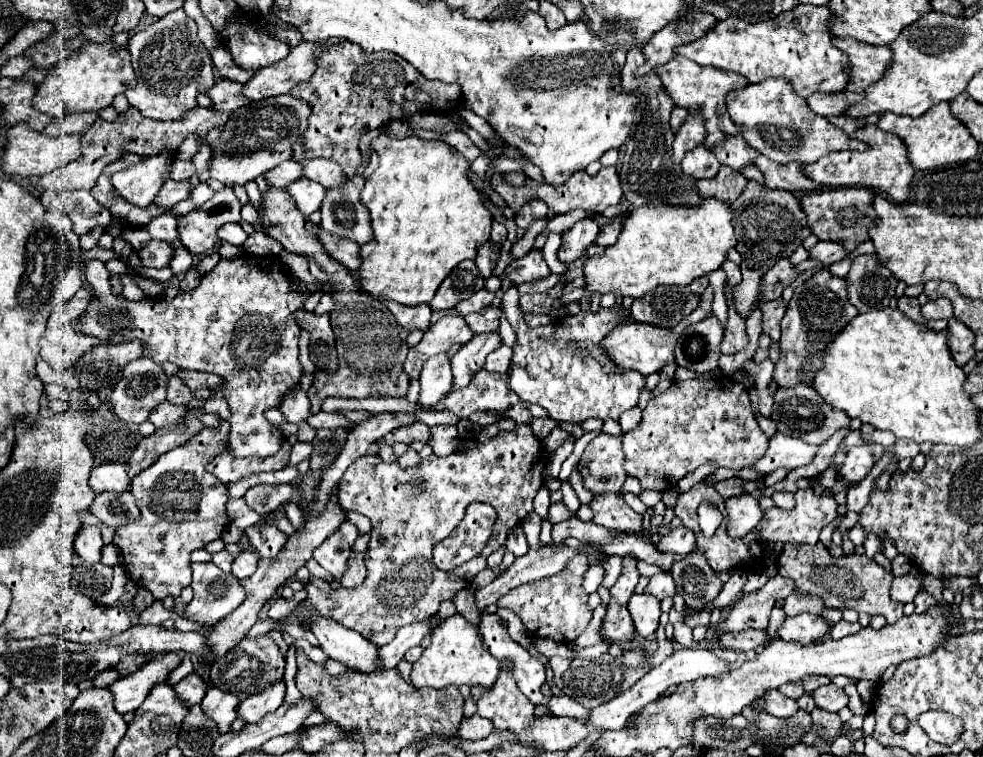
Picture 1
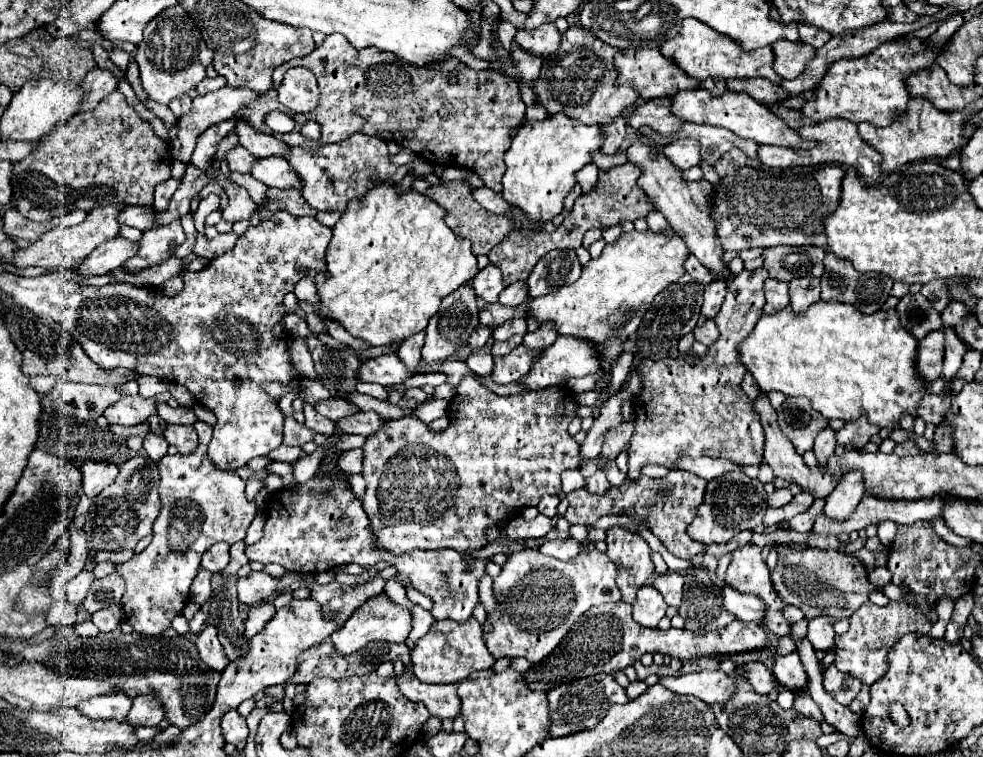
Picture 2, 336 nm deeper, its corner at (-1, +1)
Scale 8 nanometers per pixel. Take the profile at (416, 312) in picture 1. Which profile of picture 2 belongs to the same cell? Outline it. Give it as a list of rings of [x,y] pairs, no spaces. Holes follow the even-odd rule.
[[[418,332],[410,338],[406,338],[400,348],[398,348],[398,356],[400,360],[410,368],[410,370],[416,370],[418,362],[420,362],[420,350],[422,350],[422,344],[424,344],[424,332]]]

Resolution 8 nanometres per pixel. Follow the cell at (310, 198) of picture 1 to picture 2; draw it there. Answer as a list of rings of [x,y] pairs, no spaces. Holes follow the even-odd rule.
[[[262,158],[254,164],[252,176],[260,182],[264,182],[270,188],[278,190],[298,190],[302,192],[302,180],[300,176],[292,170],[286,158]]]

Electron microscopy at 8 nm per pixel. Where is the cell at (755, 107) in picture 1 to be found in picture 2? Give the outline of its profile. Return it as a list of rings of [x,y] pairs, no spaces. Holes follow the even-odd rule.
[[[706,88],[682,90],[672,98],[672,112],[686,122],[694,124],[712,124],[732,130],[740,138],[754,140],[758,144],[774,144],[774,146],[788,146],[788,148],[804,148],[804,138],[792,130],[780,116],[776,116],[768,106],[756,102],[752,96],[744,92],[730,92],[726,90],[722,96],[712,96]]]

